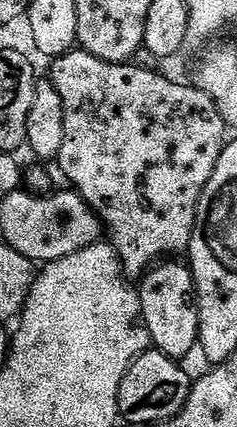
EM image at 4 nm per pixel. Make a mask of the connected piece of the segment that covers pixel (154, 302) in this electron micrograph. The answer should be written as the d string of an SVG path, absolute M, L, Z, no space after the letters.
M177 260L158 263L142 277L137 289L141 316L148 328L150 343L154 349L178 362L192 350L194 352L200 339L200 332L192 269L186 263Z

